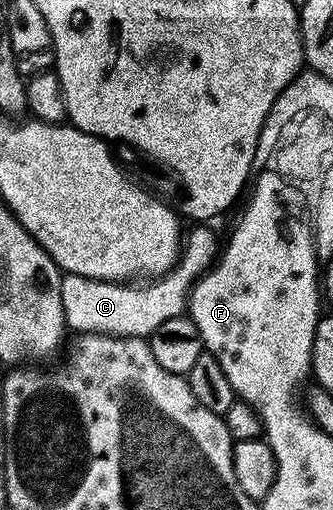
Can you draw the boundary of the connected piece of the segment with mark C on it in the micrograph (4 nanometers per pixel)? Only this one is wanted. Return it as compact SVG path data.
M198 224L194 231L185 235L182 243L182 248L178 256L178 262L172 267L166 274L163 274L161 278L157 280L147 281L145 284L123 284L120 282L101 282L95 278L85 278L84 276L76 276L75 274L66 274L62 280L62 287L60 288L60 300L64 304L64 316L66 317L67 327L71 331L78 334L110 334L113 338L145 338L149 339L150 335L156 332L156 328L160 328L160 324L164 324L164 320L172 320L173 318L183 317L184 311L188 306L188 299L190 297L190 289L198 281L199 277L206 273L207 269L214 265L219 253L220 253L220 238L217 238L212 231L209 230L209 225Z

